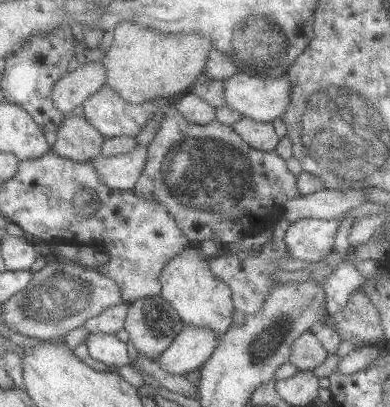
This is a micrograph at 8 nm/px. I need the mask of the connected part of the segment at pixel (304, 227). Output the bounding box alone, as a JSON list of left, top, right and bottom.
[283,218,339,263]

